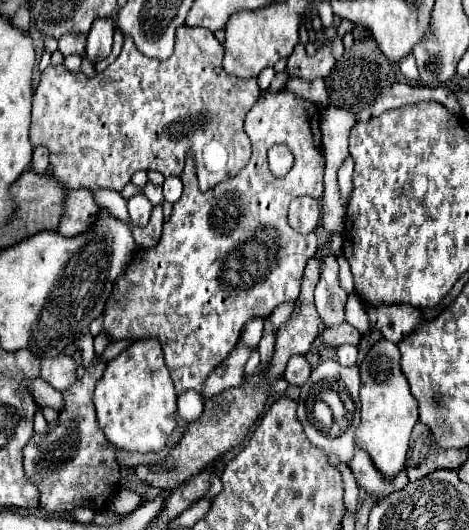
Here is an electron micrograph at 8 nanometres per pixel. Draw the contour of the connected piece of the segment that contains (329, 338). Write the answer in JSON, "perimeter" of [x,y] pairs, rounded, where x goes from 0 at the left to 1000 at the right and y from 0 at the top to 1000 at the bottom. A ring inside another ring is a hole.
{"perimeter":[[[729,609],[729,613],[716,613],[716,617],[699,617],[691,628],[687,628],[687,640],[695,651],[708,651],[708,655],[721,655],[729,647],[751,647],[751,651],[763,651],[768,640],[772,640],[772,628],[763,621],[755,621],[751,613],[742,609]]]}

